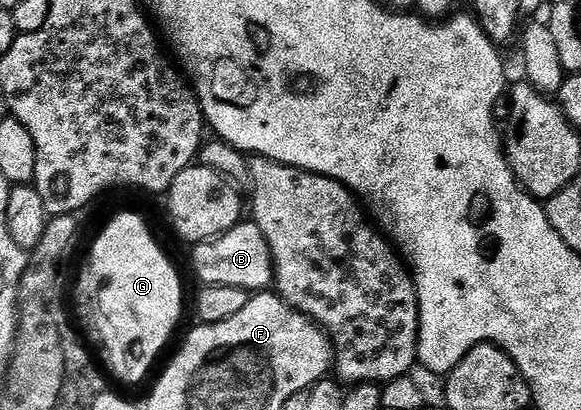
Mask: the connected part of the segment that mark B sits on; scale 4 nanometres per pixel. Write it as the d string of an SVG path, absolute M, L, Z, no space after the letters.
M241 222L233 226L225 234L212 240L194 245L191 251L191 268L200 281L206 286L237 286L249 293L270 289L275 282L275 263L269 250L269 242L265 242L265 234L261 234L261 226L253 222Z

